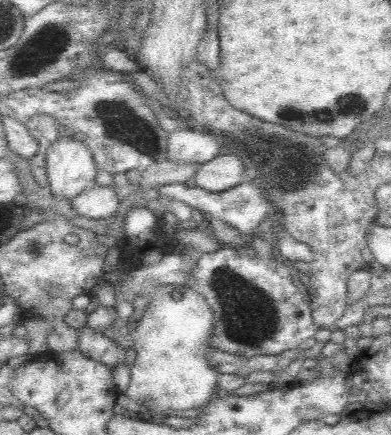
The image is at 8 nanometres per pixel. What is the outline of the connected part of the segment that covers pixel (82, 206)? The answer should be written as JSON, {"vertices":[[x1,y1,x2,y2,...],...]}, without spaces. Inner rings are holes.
{"vertices":[[98,184,89,186,80,195,76,195,76,197,67,201,67,204,71,206,73,212,77,213,77,216,94,220,114,217,119,203,113,187,103,187]]}

